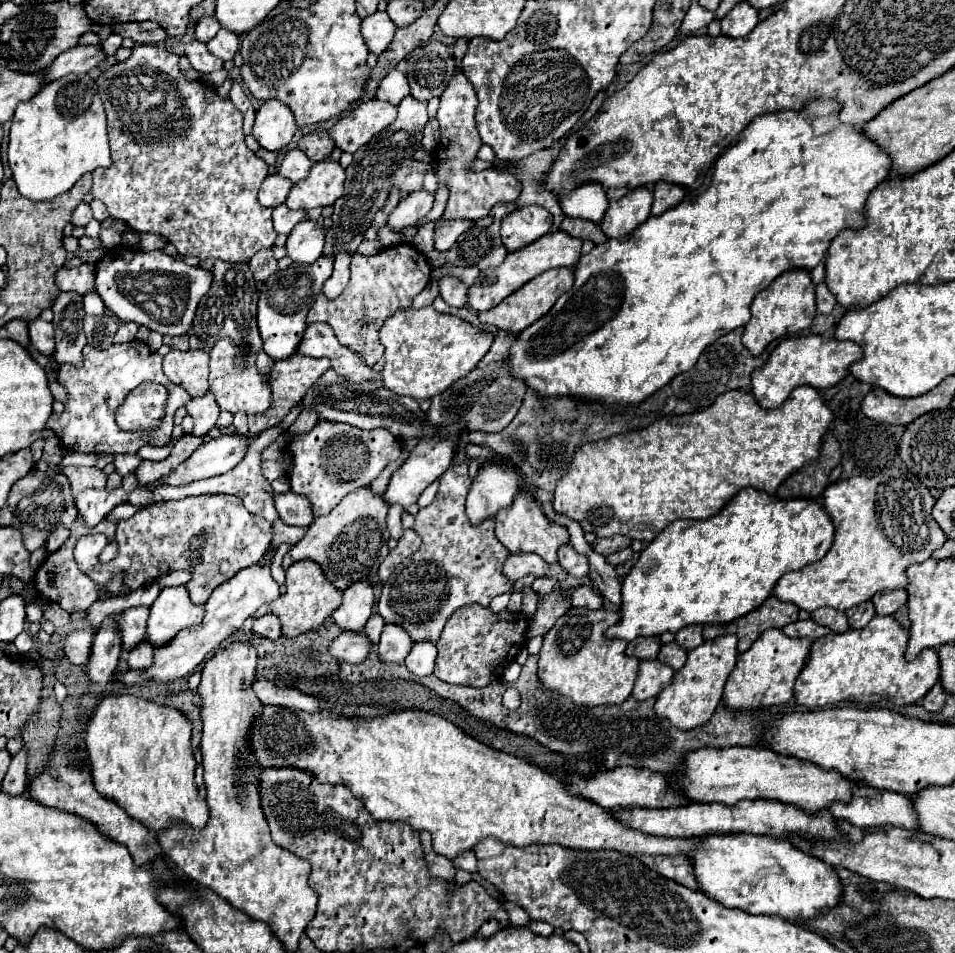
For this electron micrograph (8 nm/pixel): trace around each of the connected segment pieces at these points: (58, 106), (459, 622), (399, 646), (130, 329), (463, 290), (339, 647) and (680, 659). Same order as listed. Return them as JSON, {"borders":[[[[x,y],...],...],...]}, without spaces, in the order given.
{"borders":[[[[66,75],[58,81],[46,83],[42,91],[30,101],[18,103],[8,135],[8,163],[18,191],[30,201],[50,201],[70,191],[84,173],[92,173],[98,167],[112,165],[106,135],[106,113],[90,75]]],[[[466,605],[460,607],[446,623],[438,647],[438,659],[434,675],[440,681],[452,685],[488,687],[494,679],[498,681],[510,661],[516,659],[520,647],[524,645],[524,631],[528,629],[528,619],[510,613],[508,609],[494,615],[488,607]]],[[[386,625],[380,637],[378,653],[382,663],[396,663],[402,665],[406,655],[412,649],[412,639],[408,639],[408,633],[402,627],[396,625]]],[[[122,323],[118,327],[118,333],[114,335],[114,343],[124,343],[124,341],[130,341],[136,337],[136,331],[138,331],[138,325],[136,323]]],[[[442,273],[438,277],[438,289],[440,297],[450,305],[450,307],[466,307],[468,303],[468,287],[454,275]]],[[[340,633],[336,639],[332,639],[328,653],[344,663],[360,663],[370,653],[370,641],[364,635]]],[[[668,643],[668,645],[662,645],[662,647],[660,647],[658,661],[670,665],[674,671],[680,671],[682,665],[686,663],[686,655],[688,655],[688,653],[686,653],[680,645],[676,645],[676,643]]]]}

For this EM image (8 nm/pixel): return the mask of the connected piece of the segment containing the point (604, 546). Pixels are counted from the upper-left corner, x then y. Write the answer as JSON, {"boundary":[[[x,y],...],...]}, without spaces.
{"boundary":[[[614,535],[614,537],[604,537],[604,539],[596,539],[592,543],[592,549],[600,555],[610,555],[610,553],[616,553],[616,551],[622,551],[630,547],[630,539],[624,537],[624,535]]]}

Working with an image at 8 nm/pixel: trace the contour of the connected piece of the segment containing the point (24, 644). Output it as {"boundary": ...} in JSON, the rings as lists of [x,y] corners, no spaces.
{"boundary":[[[20,633],[16,639],[14,639],[14,645],[20,653],[28,653],[32,647],[34,647],[34,639],[28,635],[28,633]]]}

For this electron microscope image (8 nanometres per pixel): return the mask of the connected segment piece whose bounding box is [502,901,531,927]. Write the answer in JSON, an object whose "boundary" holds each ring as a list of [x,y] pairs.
{"boundary":[[[504,901],[502,905],[506,909],[510,924],[514,927],[523,927],[526,926],[530,921],[528,914],[515,903]]]}

